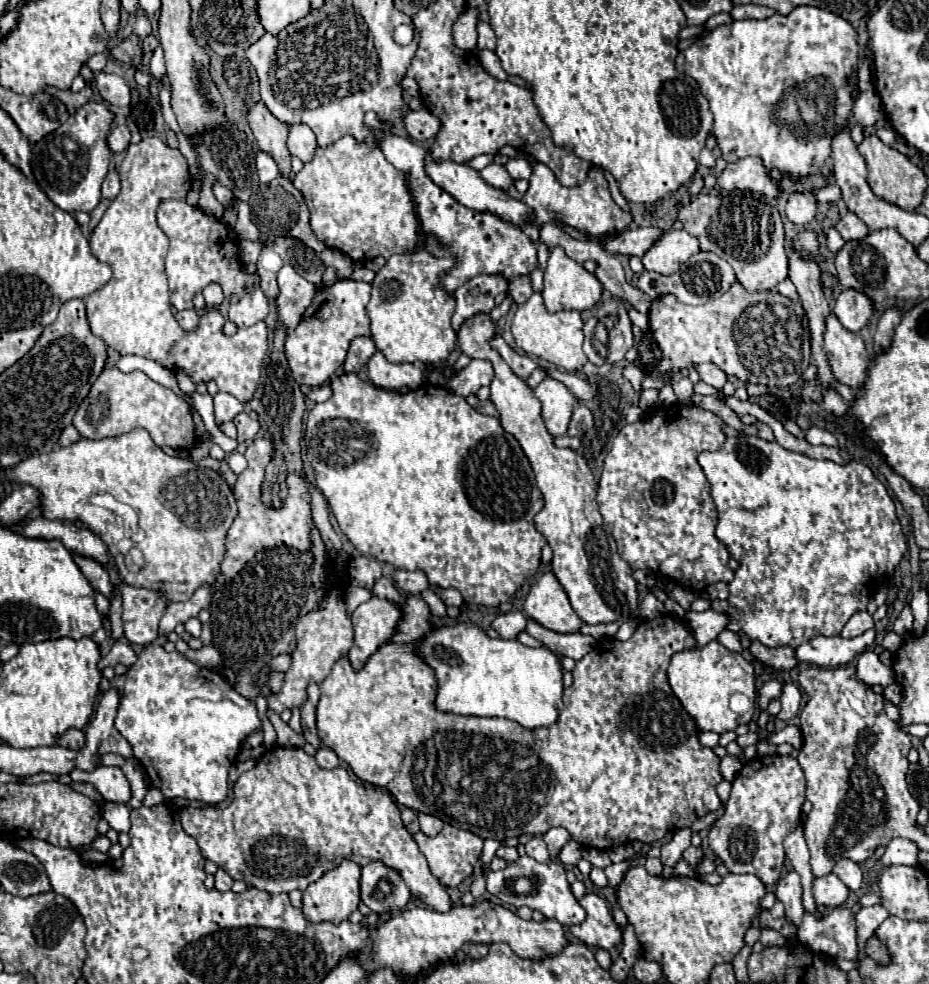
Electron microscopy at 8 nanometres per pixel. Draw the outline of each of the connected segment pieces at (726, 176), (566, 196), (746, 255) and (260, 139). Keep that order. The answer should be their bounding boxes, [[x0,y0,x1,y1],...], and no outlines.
[[715,158,781,198],[521,164,633,240],[679,192,787,292],[247,102,291,176]]

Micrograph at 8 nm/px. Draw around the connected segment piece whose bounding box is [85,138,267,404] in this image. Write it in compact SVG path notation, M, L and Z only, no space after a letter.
M143 138L139 144L129 144L125 158L121 162L119 174L121 174L121 192L115 196L115 200L111 200L111 206L107 208L107 212L103 214L103 218L99 220L99 224L93 228L93 232L89 236L89 246L91 246L93 256L99 258L101 262L111 264L111 268L113 268L111 280L103 288L95 290L93 294L89 294L85 298L87 318L89 318L89 326L91 326L93 334L103 338L109 348L117 350L123 356L139 354L143 358L151 358L151 360L159 362L161 366L165 366L169 370L181 368L191 376L191 380L195 384L215 380L221 392L233 394L243 404L249 402L257 390L261 366L267 356L267 326L265 326L265 322L259 322L251 328L237 330L237 334L233 334L233 336L225 336L221 332L223 316L219 314L217 308L211 308L209 312L205 312L201 316L197 330L185 332L177 324L173 310L171 310L169 292L167 292L167 276L165 276L165 254L167 254L169 240L167 240L165 232L159 228L155 212L163 198L185 198L187 196L187 192L193 184L187 158L179 150L169 148L169 144L163 142L161 138Z

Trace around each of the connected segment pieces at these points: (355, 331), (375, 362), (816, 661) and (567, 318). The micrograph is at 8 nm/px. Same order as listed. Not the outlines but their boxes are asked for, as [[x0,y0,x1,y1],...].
[[285,280,371,386],[367,352,423,390],[795,628,875,668],[511,294,587,372]]

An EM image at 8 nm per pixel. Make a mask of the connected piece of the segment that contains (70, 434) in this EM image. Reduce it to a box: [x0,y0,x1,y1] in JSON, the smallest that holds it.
[59,426,81,446]

